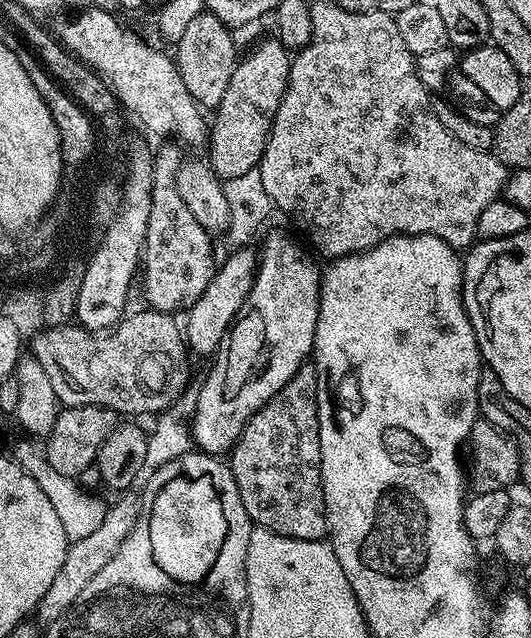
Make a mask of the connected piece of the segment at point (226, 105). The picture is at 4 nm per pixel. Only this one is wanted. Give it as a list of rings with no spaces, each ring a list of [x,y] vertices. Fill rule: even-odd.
[[[276,39],[259,42],[250,51],[249,57],[238,60],[237,70],[231,75],[231,83],[227,83],[227,95],[223,95],[217,105],[217,118],[214,121],[212,118],[207,133],[207,162],[222,182],[260,166],[279,103],[287,91],[290,60],[290,50]]]

